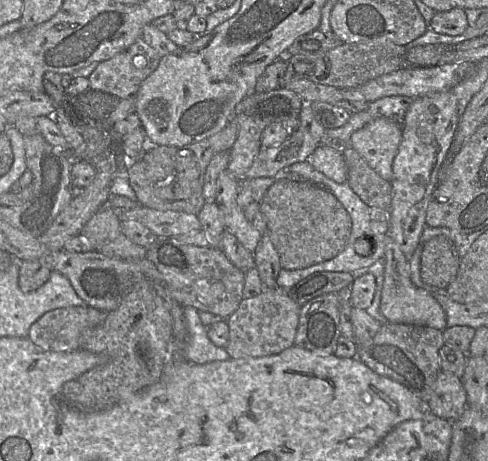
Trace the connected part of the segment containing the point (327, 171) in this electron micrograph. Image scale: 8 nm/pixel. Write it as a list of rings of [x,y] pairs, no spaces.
[[[322,143],[309,158],[312,166],[337,183],[347,183],[348,168],[343,149],[337,143]]]

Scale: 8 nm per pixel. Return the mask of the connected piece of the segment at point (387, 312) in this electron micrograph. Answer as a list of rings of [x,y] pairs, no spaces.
[[[390,231],[385,245],[381,312],[389,323],[429,326],[441,331],[447,328],[444,309],[429,291],[413,284],[410,277],[409,260],[390,235]]]

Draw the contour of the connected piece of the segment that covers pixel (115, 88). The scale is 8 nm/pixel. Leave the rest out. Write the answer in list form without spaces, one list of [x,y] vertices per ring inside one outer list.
[[[139,37],[126,50],[108,60],[100,62],[88,77],[89,86],[93,90],[113,94],[119,99],[133,96],[142,82],[157,68],[161,58],[156,50],[149,46],[142,37]]]

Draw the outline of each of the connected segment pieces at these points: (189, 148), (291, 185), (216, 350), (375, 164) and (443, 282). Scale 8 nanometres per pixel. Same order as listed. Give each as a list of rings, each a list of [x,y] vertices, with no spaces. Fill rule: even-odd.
[[[234,118],[222,131],[199,142],[180,147],[148,147],[127,170],[127,178],[137,201],[151,209],[198,215],[205,203],[203,187],[207,166],[214,155],[232,148],[237,134],[238,123]]]
[[[291,173],[280,175],[268,188],[260,211],[283,269],[303,269],[331,260],[346,248],[350,239],[351,217],[336,197]]]
[[[185,306],[183,316],[187,325],[187,341],[182,350],[184,359],[197,364],[230,359],[223,347],[216,346],[208,337],[207,327],[202,323],[199,311],[194,307]]]
[[[379,117],[352,133],[353,147],[383,179],[391,181],[393,162],[402,140],[402,124]]]
[[[444,235],[428,240],[421,254],[420,275],[432,287],[446,289],[456,278],[461,258],[454,243]]]

